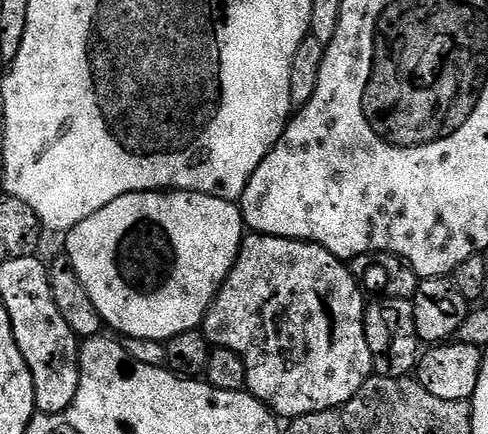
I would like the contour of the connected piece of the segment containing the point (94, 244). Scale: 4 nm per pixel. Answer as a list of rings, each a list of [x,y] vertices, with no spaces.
[[[149,191],[147,193],[131,193],[122,195],[114,199],[114,203],[106,203],[102,211],[90,215],[82,223],[78,223],[73,229],[69,229],[66,234],[68,249],[66,255],[74,263],[74,271],[78,271],[78,279],[82,279],[82,287],[86,287],[86,295],[94,299],[94,307],[98,311],[101,322],[113,329],[113,334],[121,338],[133,337],[136,341],[160,341],[167,343],[174,335],[182,335],[182,331],[200,329],[204,323],[204,317],[208,313],[208,308],[212,306],[213,299],[224,286],[224,280],[228,277],[228,272],[234,267],[236,257],[240,253],[240,244],[246,236],[246,226],[244,216],[240,214],[240,207],[237,202],[227,201],[217,197],[215,193],[189,193],[187,191]]]

